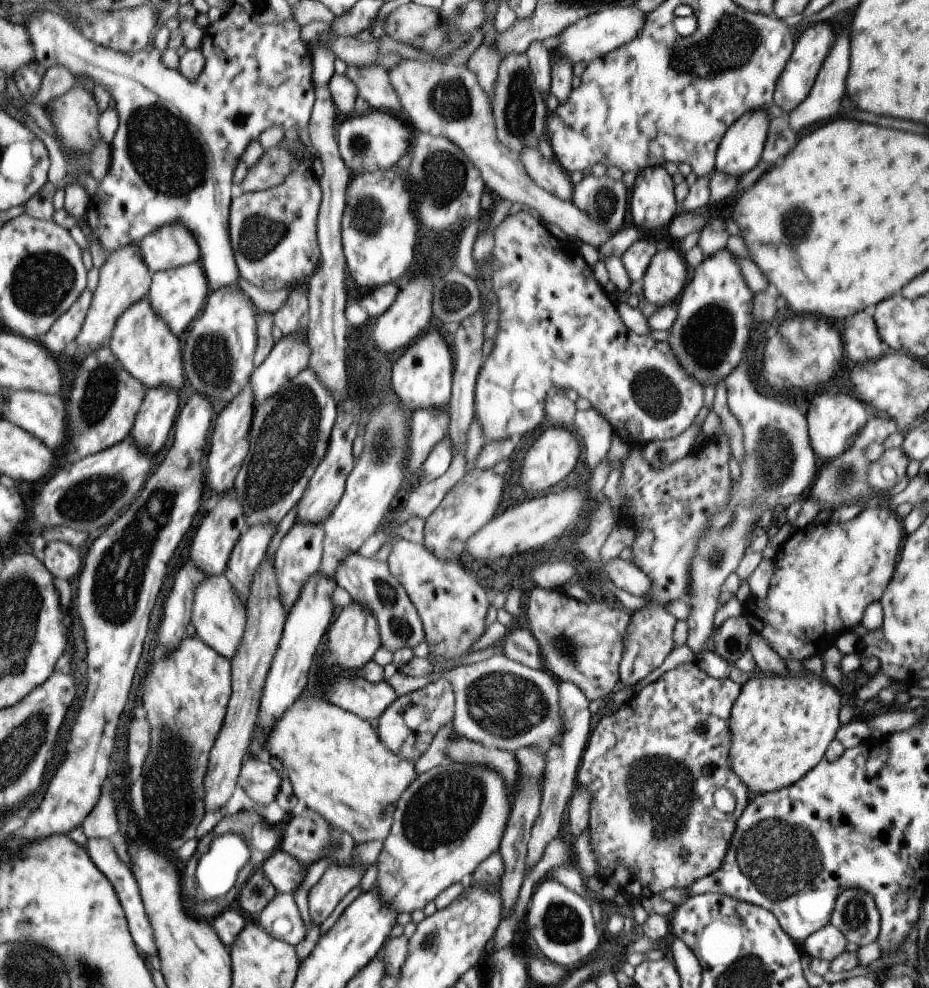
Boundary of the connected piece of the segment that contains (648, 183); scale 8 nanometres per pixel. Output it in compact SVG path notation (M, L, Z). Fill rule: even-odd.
M660 166L636 172L629 214L633 225L649 234L660 234L679 211L671 176Z

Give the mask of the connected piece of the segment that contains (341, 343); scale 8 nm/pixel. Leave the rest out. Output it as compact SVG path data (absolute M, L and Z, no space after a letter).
M327 86L314 87L314 102L310 111L307 134L309 142L321 160L321 177L318 186L321 192L321 202L316 222L316 242L319 248L318 265L314 274L306 282L308 288L307 313L308 330L306 331L309 358L307 368L315 372L315 378L329 390L336 408L345 400L348 389L348 370L345 360L345 334L347 322L344 316L346 307L347 286L345 286L345 258L341 243L341 220L345 208L345 190L349 184L350 172L341 161L335 136L333 136L333 122L335 122L335 106L331 101L331 94Z

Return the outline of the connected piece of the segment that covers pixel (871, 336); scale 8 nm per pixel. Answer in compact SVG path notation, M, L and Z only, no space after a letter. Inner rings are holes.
M860 311L849 318L849 324L845 326L841 342L845 356L853 364L865 364L878 360L886 353L873 318L869 311Z

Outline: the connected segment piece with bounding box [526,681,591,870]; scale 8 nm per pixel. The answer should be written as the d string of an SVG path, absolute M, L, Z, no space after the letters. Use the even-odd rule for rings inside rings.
M557 681L558 714L560 716L560 731L551 739L544 760L542 775L541 803L538 814L530 831L530 840L526 847L526 870L533 867L543 855L545 846L558 836L561 816L565 806L575 793L575 781L578 765L589 736L590 713L587 709L589 701L580 688L572 682Z

